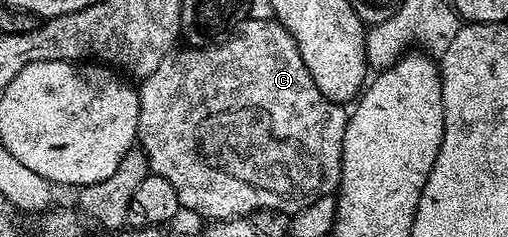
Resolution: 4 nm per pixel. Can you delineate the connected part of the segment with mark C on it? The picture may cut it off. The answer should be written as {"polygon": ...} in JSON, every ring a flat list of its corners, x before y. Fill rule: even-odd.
{"polygon":[[246,19,229,36,215,44,182,48,175,48,164,55,164,59,160,59,160,67,156,67,156,71,152,71,141,82,138,89,137,144,149,160,151,173,168,179,168,183,176,187,178,204,183,210,191,209,210,221,227,221,233,217,249,218,258,209,275,209,293,215,308,207,308,203,316,203,316,199,329,197,335,192,338,178,342,175,342,144,348,113,339,102,328,99,322,94,320,87,312,83,312,75,308,75,308,67,304,67,304,59,300,59,300,51,292,35,288,35,288,31,278,20]]}

